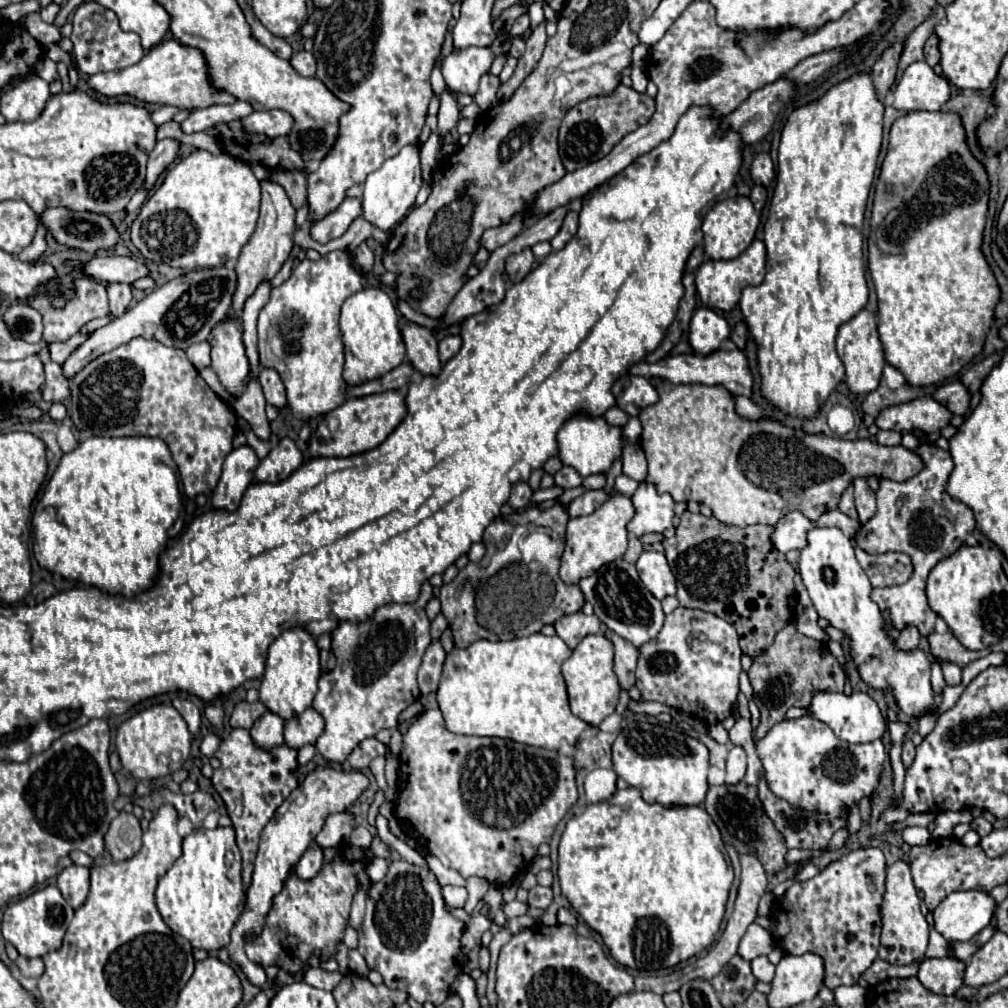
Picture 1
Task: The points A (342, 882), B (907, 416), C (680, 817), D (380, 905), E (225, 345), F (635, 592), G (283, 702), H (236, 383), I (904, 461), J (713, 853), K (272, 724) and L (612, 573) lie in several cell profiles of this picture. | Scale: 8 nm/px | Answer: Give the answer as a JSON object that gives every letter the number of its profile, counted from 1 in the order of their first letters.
{"A":1,"B":2,"C":3,"D":4,"E":5,"F":6,"G":7,"H":5,"I":8,"J":3,"K":9,"L":6}

